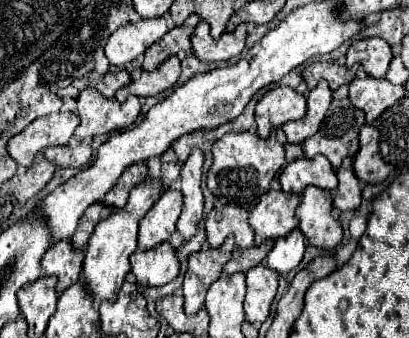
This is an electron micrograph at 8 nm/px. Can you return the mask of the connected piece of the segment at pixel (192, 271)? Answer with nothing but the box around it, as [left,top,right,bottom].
[184,236,234,314]

